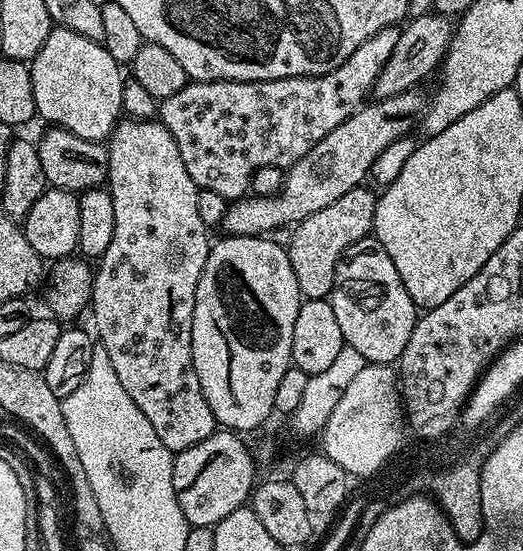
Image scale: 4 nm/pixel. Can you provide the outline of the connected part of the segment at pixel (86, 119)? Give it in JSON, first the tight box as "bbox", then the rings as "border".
{"bbox":[29,26,125,140],"border":[[[54,26],[47,41],[43,41],[43,49],[39,49],[29,67],[31,89],[35,89],[37,115],[45,118],[46,124],[75,133],[75,137],[108,140],[123,115],[121,102],[125,79],[121,71],[123,71],[122,64],[117,63],[115,57],[111,57],[111,53],[107,53],[104,42],[88,39],[66,27]]]}

